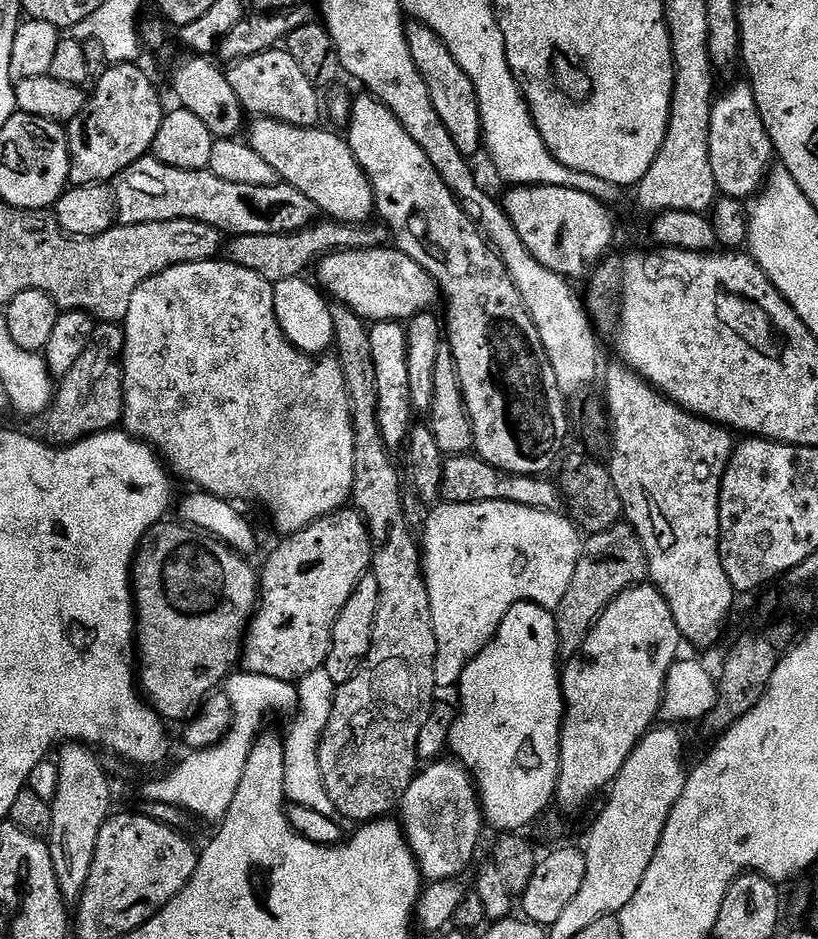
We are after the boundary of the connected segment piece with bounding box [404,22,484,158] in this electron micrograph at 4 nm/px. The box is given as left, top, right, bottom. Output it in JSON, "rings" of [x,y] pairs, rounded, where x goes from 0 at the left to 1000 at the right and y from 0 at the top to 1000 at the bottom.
{"rings":[[[499,23],[494,28],[494,36],[501,51],[501,62],[506,62],[506,70],[511,70],[526,96],[526,109],[531,109],[531,117],[535,117],[535,126],[540,126],[540,134],[550,138],[550,147],[555,147],[555,155],[560,155],[560,160],[565,160],[567,166],[581,167],[581,162],[588,161],[592,144],[582,97],[570,75],[565,75],[565,70],[555,66],[555,58],[545,53],[545,45],[540,45],[540,40],[531,36],[526,28],[512,23]]]}

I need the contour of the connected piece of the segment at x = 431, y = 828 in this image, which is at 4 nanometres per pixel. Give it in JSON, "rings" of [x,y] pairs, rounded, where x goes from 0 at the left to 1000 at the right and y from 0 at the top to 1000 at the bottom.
{"rings":[[[548,807],[524,813],[520,818],[523,819],[520,822],[517,819],[504,830],[504,835],[490,850],[487,857],[487,866],[489,865],[487,873],[509,919],[513,922],[515,934],[523,939],[555,937],[566,934],[568,932],[566,929],[576,922],[577,915],[582,912],[582,902],[587,899],[587,885],[594,882],[582,832],[577,830],[576,822],[566,814]]]}

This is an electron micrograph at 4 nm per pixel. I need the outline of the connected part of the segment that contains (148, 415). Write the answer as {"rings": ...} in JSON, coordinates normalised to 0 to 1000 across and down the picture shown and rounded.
{"rings":[[[265,275],[263,277],[253,277],[252,279],[232,279],[222,283],[213,283],[208,288],[198,288],[198,292],[193,292],[188,296],[183,296],[178,300],[174,300],[174,305],[169,305],[169,309],[164,309],[164,317],[159,317],[159,330],[154,330],[154,339],[149,342],[152,350],[152,378],[149,387],[152,389],[152,445],[150,455],[158,464],[178,473],[185,473],[192,482],[198,487],[202,495],[208,499],[211,508],[221,507],[225,511],[231,511],[235,518],[243,523],[254,524],[259,528],[264,528],[268,532],[280,535],[295,535],[293,532],[314,532],[318,537],[324,537],[333,544],[335,553],[342,557],[344,568],[356,569],[368,567],[374,560],[379,560],[384,555],[392,554],[396,550],[402,550],[405,545],[413,545],[429,534],[430,519],[433,518],[433,454],[430,453],[430,442],[428,441],[428,424],[423,420],[423,403],[418,403],[418,390],[410,381],[410,378],[396,377],[388,381],[385,378],[366,375],[359,367],[352,363],[350,356],[345,351],[345,347],[340,347],[340,339],[335,330],[335,304],[320,296],[315,292],[311,292],[311,288],[296,288],[296,283],[284,281],[276,275]]]}

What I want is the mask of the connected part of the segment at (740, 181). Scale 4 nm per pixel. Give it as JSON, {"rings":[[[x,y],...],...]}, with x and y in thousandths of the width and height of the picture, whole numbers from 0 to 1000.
{"rings":[[[906,87],[884,98],[885,95],[870,109],[868,181],[873,181],[873,194],[886,210],[910,215],[929,203],[945,178],[944,148],[932,130],[918,89]]]}

